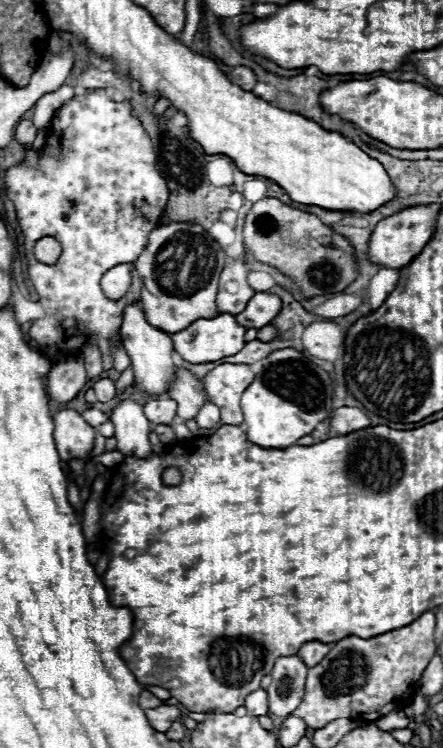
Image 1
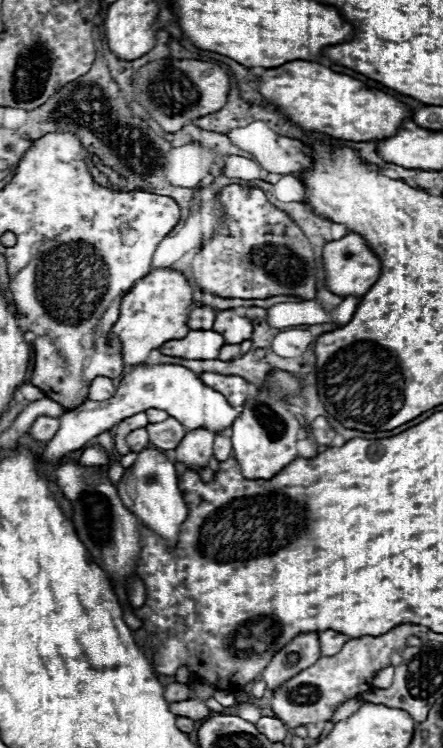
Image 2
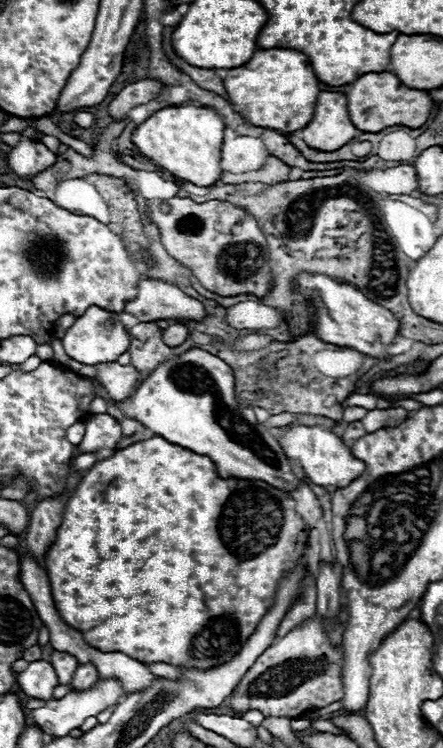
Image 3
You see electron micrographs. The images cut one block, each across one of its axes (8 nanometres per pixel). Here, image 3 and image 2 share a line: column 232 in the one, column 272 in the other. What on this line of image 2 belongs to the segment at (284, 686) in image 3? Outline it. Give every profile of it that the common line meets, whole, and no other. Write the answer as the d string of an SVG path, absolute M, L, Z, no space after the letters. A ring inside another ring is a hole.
M400 624L382 636L362 636L352 638L344 644L344 648L334 656L320 656L316 664L298 672L290 680L286 680L276 692L272 692L270 706L288 728L298 728L310 722L326 722L332 718L336 706L342 702L368 692L372 688L372 680L378 670L390 666L390 652L406 648L406 638L418 634L418 626Z

